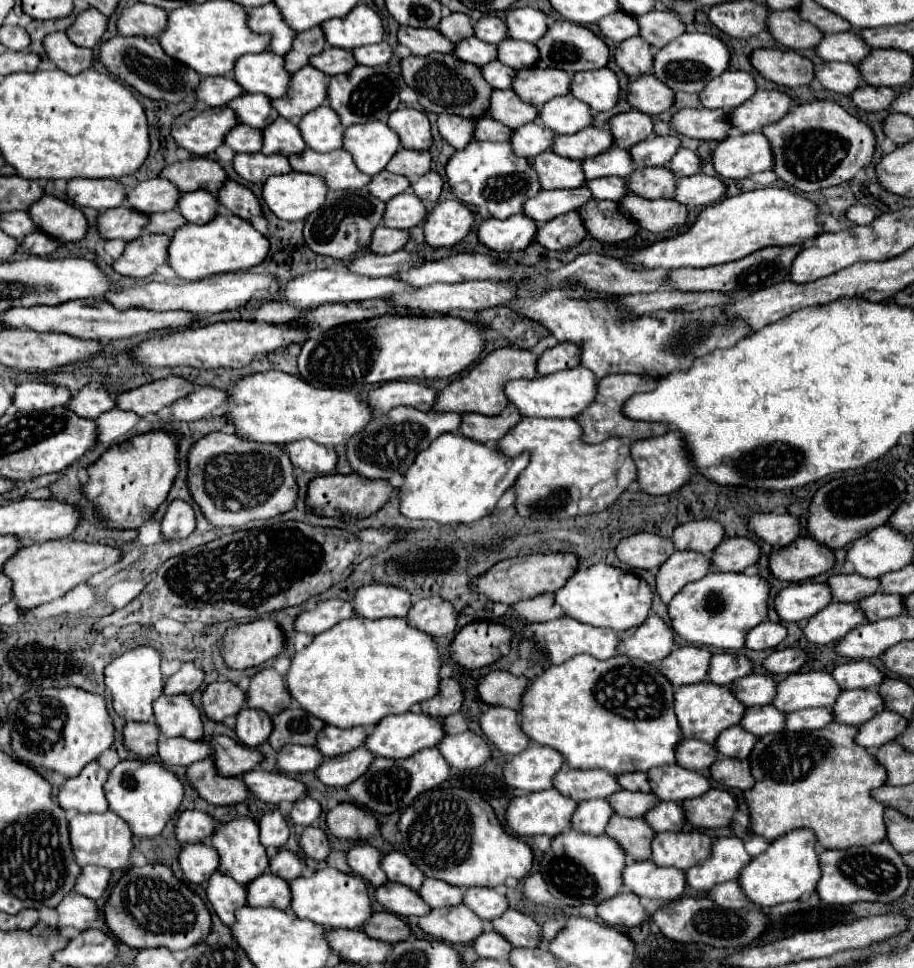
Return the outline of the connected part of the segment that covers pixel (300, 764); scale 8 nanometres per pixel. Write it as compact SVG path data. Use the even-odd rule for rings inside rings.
M288 744L278 754L278 768L286 774L300 774L300 772L314 772L316 766L320 766L320 752L316 746L296 746Z

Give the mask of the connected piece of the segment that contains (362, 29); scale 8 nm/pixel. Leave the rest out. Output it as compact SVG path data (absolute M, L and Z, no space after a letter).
M358 4L348 16L324 22L326 42L336 48L354 50L366 44L378 44L384 36L382 18L366 4Z

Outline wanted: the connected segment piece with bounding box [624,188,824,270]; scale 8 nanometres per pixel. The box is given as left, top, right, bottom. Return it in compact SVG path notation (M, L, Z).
M760 188L738 196L724 198L698 214L696 222L686 234L678 234L670 240L656 242L638 250L634 256L624 258L628 266L644 268L706 268L714 264L726 264L740 260L756 250L768 246L802 246L820 232L824 232L818 220L820 206L788 188Z

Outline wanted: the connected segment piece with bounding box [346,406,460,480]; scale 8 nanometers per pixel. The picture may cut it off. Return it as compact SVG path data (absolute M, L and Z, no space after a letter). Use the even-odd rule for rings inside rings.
M398 406L386 414L372 416L372 422L368 422L368 426L360 430L360 434L354 434L346 442L346 460L350 468L364 478L388 480L394 472L404 474L404 470L408 470L420 450L426 450L428 444L440 434L456 432L458 426L460 414L456 412L422 412L416 408Z

